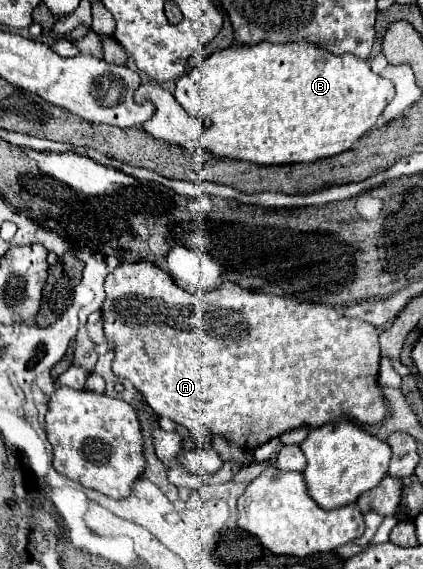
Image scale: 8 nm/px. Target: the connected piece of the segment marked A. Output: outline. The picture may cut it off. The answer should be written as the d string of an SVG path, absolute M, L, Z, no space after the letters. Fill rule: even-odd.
M144 260L134 262L134 264L116 266L106 276L104 292L106 292L106 298L102 302L102 330L114 350L112 372L118 378L130 380L132 386L144 394L146 402L150 404L150 408L158 416L168 416L176 424L188 428L188 432L196 440L198 448L202 446L198 440L198 434L202 428L210 430L212 438L222 436L230 446L254 450L254 448L266 444L268 440L280 436L286 430L294 430L294 428L302 428L302 426L312 426L312 428L316 426L318 428L318 426L324 426L324 424L338 420L338 418L350 418L350 420L358 420L362 424L380 424L390 414L388 404L386 404L382 390L378 386L378 362L380 362L378 334L380 332L378 332L378 328L374 328L366 322L344 318L342 310L348 306L306 304L306 302L298 302L294 298L280 298L280 296L270 296L270 294L256 292L256 290L244 290L234 282L224 282L218 290L212 290L212 292L188 292L188 290L182 290L180 286L176 286L174 280L164 270L160 270L152 262L144 262ZM220 290L224 290L224 294L228 294L228 298L216 298L216 294L220 294Z

